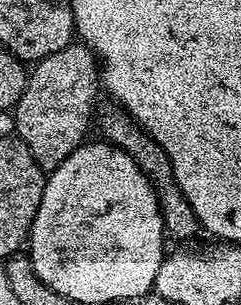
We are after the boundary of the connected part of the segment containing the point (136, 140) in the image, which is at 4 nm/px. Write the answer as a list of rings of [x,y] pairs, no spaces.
[[[124,111],[109,112],[105,116],[105,125],[102,126],[101,132],[108,143],[114,144],[117,148],[122,148],[128,156],[136,160],[137,165],[145,172],[145,176],[153,183],[157,189],[157,201],[161,207],[161,217],[165,227],[165,235],[170,241],[181,240],[177,242],[189,242],[196,232],[199,232],[199,225],[187,198],[179,190],[179,186],[173,177],[171,162],[167,154],[160,146],[145,133],[144,128],[137,125],[137,121]]]

